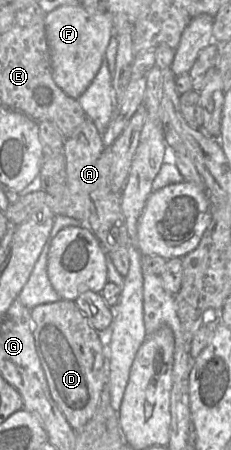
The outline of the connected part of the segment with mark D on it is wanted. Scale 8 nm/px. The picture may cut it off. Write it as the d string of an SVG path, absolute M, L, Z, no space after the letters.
M61 299L31 310L37 354L50 394L74 430L80 430L94 415L101 392L109 379L109 359L104 337L95 330L75 301Z

